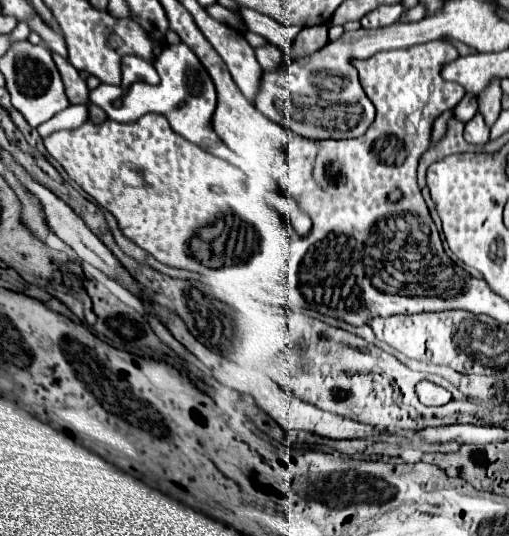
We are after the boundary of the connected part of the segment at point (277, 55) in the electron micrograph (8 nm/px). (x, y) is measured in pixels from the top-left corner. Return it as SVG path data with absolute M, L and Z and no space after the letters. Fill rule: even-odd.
M265 44L265 46L259 46L255 48L255 56L257 56L257 62L261 64L261 68L265 72L269 70L277 70L277 66L281 66L281 62L287 60L285 52L279 48L279 46L273 46L273 44Z

